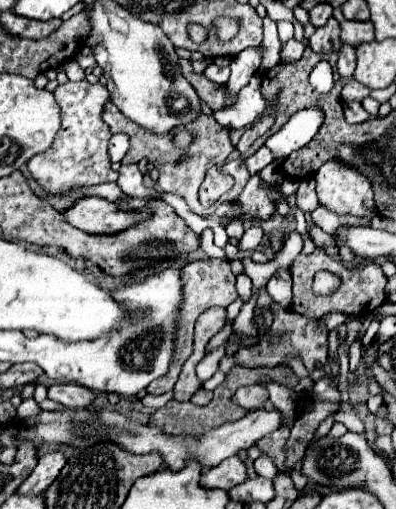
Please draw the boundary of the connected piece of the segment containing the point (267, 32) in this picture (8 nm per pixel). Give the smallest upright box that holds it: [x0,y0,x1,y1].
[260,17,282,71]

